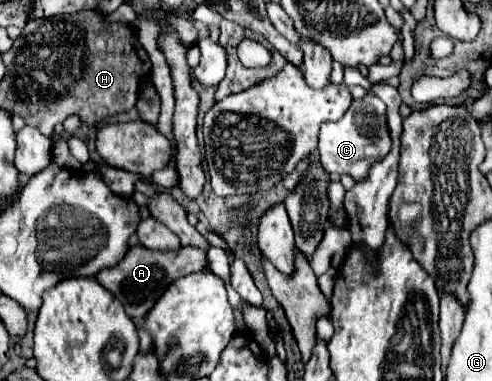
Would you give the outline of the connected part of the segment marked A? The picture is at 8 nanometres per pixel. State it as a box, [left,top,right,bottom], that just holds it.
[95,245,209,319]

